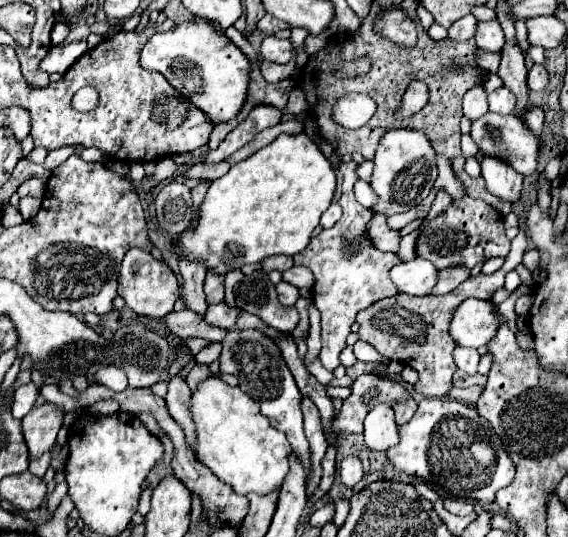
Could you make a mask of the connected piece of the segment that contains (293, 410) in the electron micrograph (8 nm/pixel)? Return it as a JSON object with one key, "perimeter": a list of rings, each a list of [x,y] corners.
{"perimeter":[[[229,330],[227,336],[221,340],[221,374],[233,374],[239,380],[239,388],[259,402],[263,416],[269,416],[271,426],[277,430],[283,430],[289,444],[293,446],[293,452],[299,454],[305,470],[309,470],[309,450],[307,450],[307,438],[303,432],[303,416],[301,416],[301,394],[293,380],[293,374],[289,372],[283,354],[279,346],[267,338],[259,330]]]}

